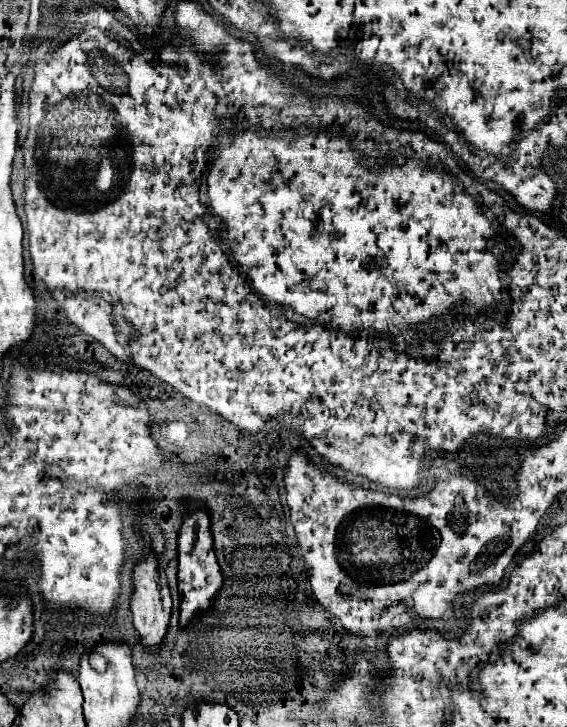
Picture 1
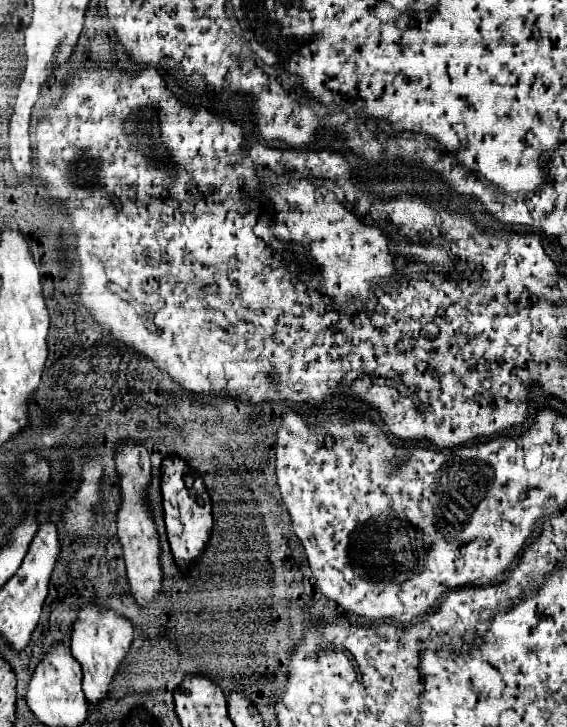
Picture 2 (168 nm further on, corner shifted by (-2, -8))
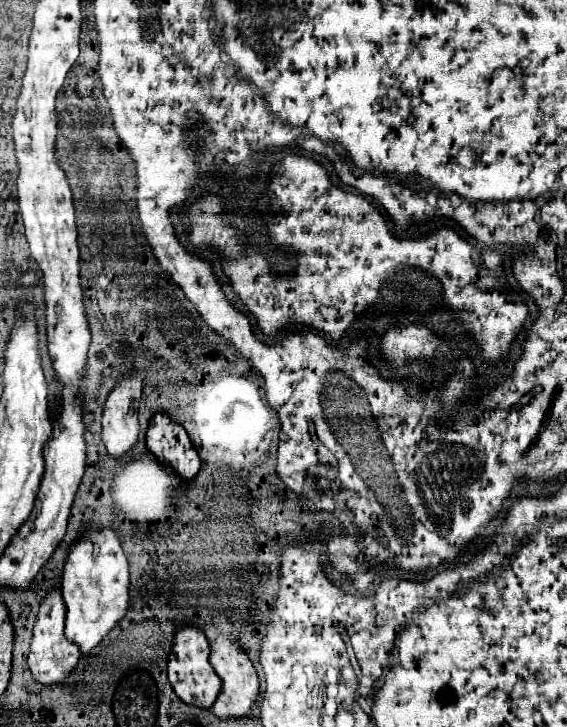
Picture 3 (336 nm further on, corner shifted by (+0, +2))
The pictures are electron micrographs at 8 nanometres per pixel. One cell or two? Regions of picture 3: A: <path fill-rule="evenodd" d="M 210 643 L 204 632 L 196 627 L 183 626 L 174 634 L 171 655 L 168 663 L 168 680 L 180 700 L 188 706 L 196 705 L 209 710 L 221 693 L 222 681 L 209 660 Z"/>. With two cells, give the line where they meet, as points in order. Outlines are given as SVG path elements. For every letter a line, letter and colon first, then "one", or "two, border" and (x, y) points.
A: one

